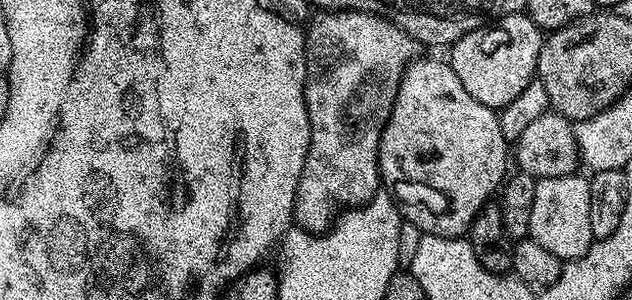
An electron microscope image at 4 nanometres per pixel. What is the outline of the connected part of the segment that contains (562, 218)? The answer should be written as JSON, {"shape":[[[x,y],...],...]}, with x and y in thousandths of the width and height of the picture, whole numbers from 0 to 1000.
{"shape":[[[922,580],[850,597],[835,783],[889,870],[921,857],[940,807],[934,750],[934,617]]]}

